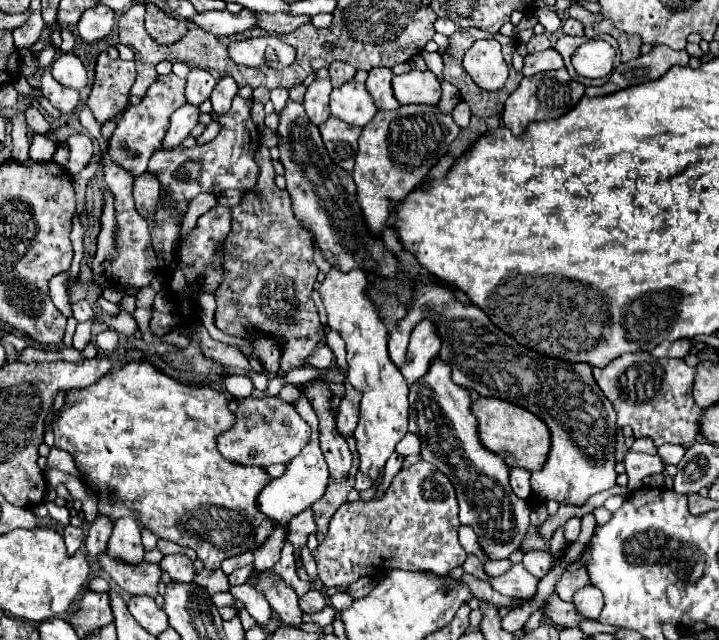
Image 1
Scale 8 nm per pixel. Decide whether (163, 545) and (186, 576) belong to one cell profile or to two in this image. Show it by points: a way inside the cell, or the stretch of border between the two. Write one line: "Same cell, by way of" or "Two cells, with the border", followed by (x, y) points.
Two cells, with the border (165, 555), (172, 555), (177, 553), (186, 554), (186, 556), (189, 556), (193, 561)

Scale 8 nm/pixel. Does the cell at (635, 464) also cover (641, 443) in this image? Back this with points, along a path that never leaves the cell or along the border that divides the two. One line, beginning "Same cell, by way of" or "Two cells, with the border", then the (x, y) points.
Two cells, with the border (630, 450), (633, 450), (637, 453), (646, 453), (651, 455), (657, 454)

